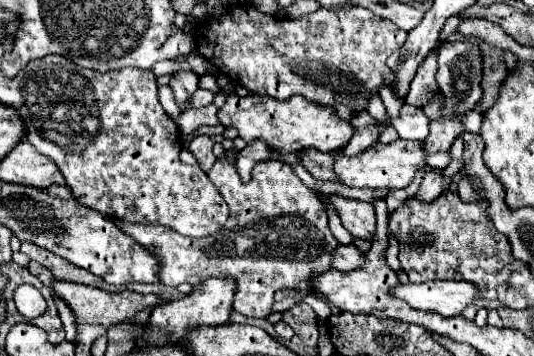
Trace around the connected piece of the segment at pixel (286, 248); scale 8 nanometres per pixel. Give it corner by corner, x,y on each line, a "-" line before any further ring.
217,160
207,176
231,212
227,224
217,234
187,238
155,224
129,224
117,218
115,224
159,260
159,278
167,286
183,282
201,286
209,276
235,280
235,312
239,314
267,318
273,294
281,288
303,290
303,296
307,296
307,282
315,274
331,270
331,254
339,246
339,240
329,230
327,212
319,198
295,176
289,164
279,160
257,164
249,182
241,182
235,166
227,160

